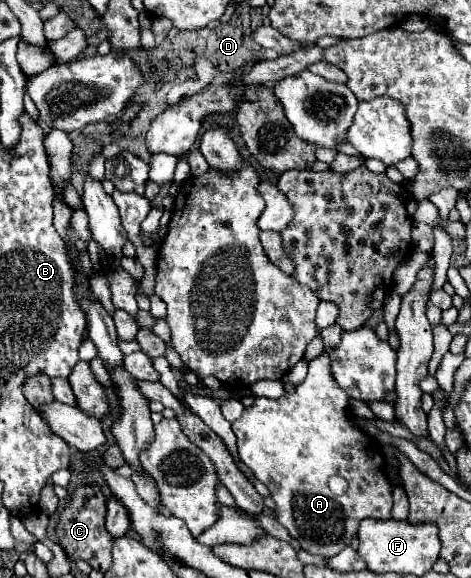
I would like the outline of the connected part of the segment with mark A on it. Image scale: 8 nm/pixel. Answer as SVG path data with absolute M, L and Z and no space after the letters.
M327 354L309 362L309 374L295 386L295 392L283 394L277 400L255 398L253 406L233 422L233 432L241 460L271 490L271 498L277 504L277 522L289 530L303 550L311 554L337 554L351 544L363 518L391 518L393 484L385 474L383 454L373 436L355 426L347 394L331 378Z

